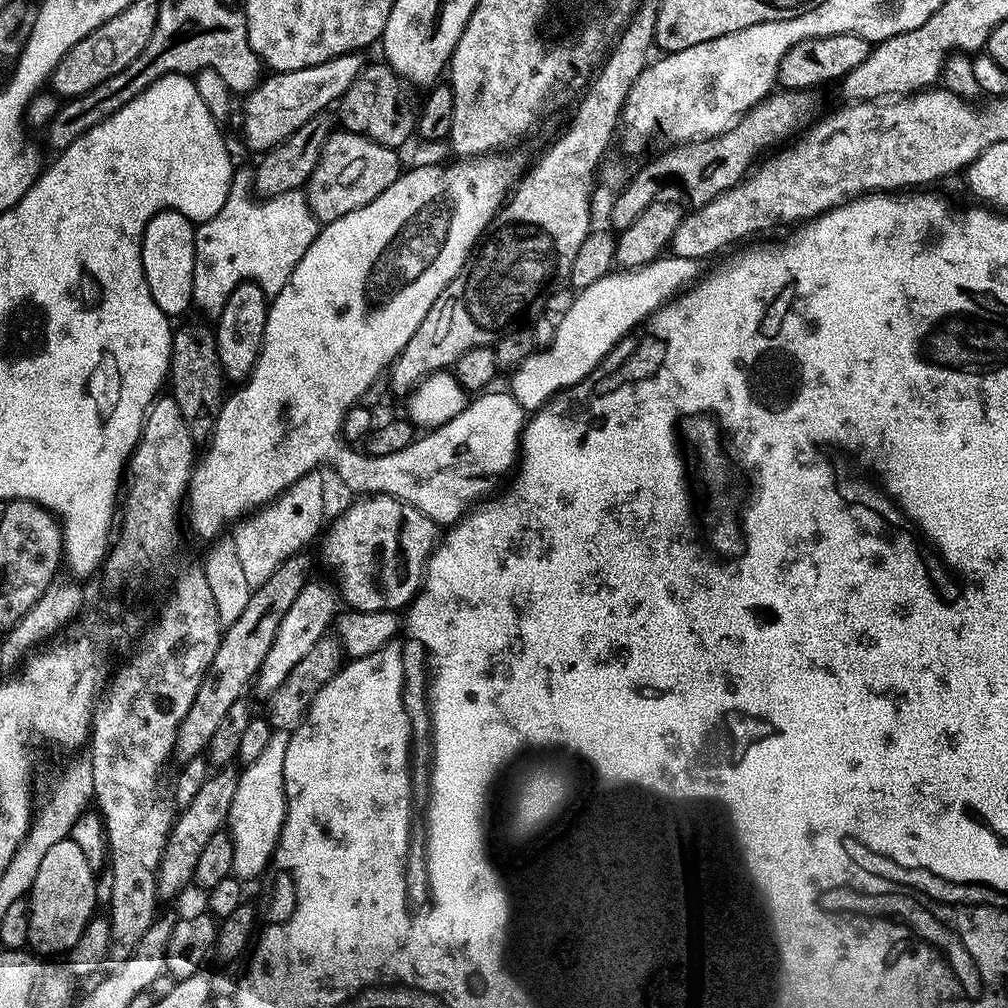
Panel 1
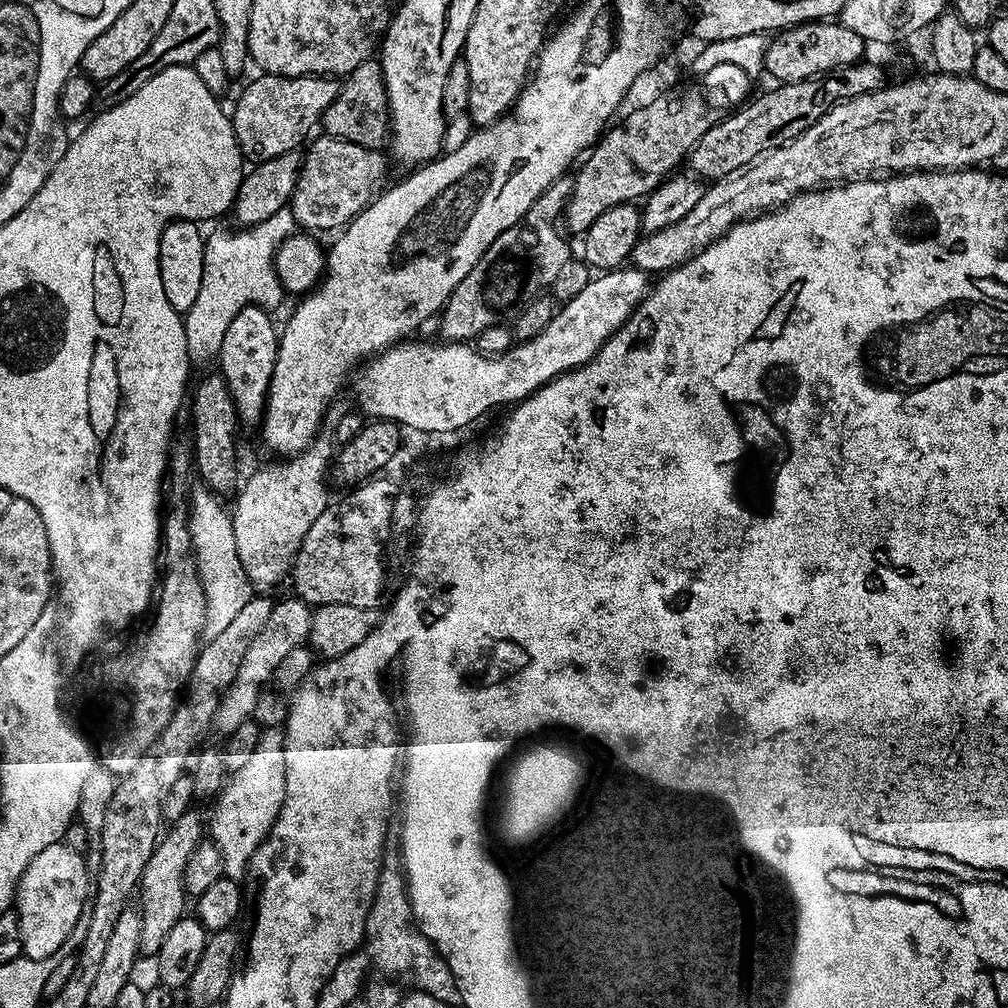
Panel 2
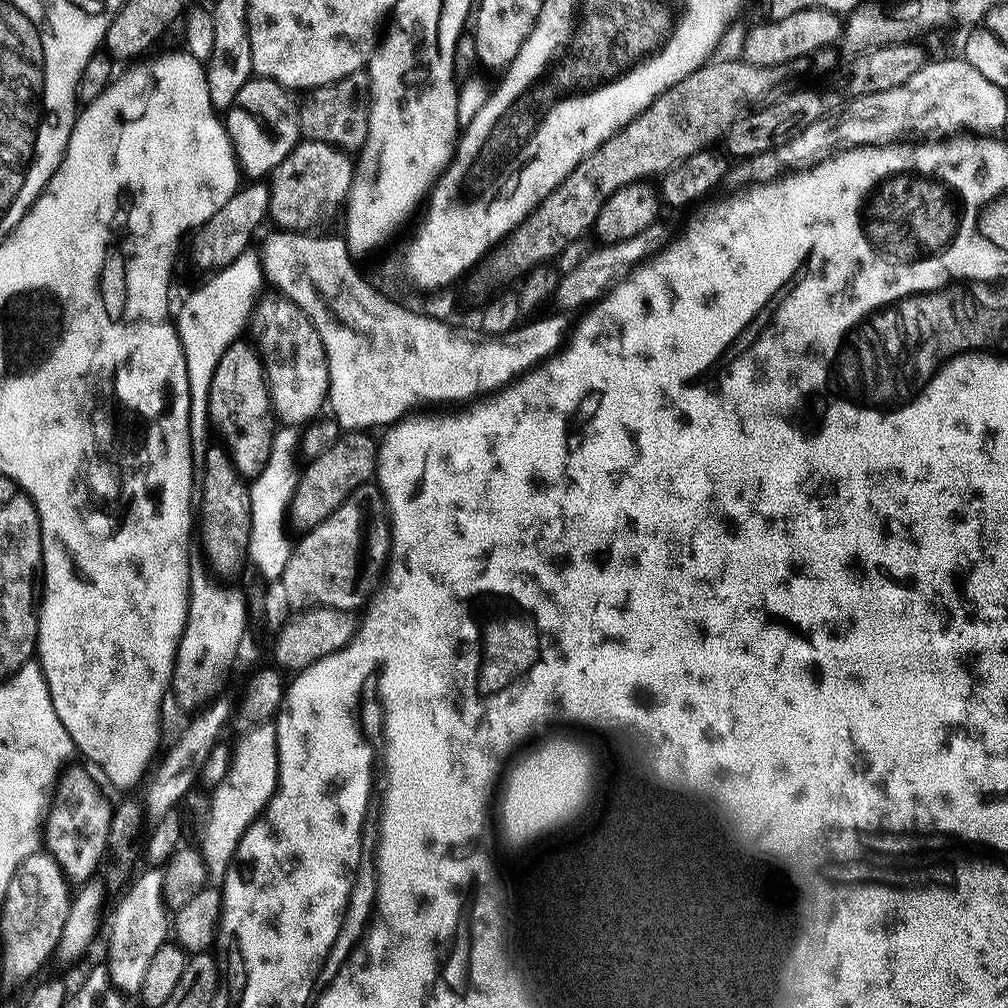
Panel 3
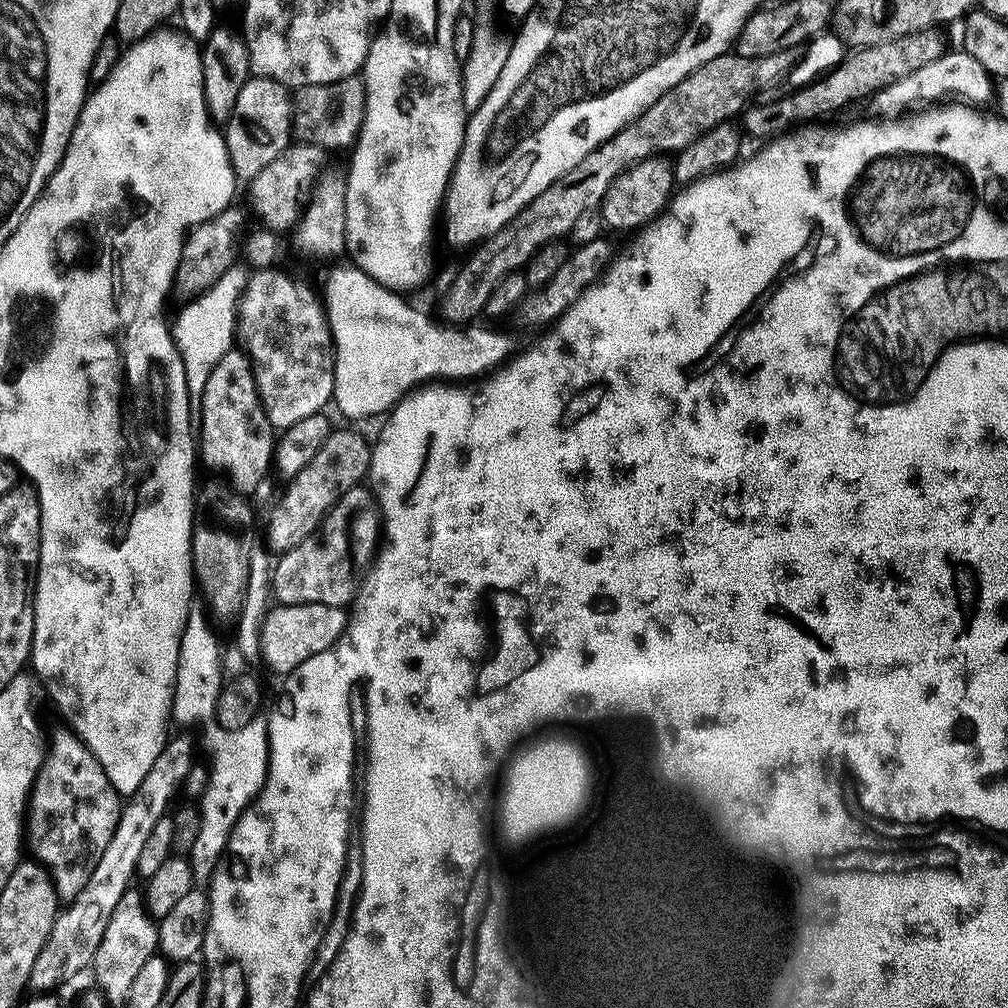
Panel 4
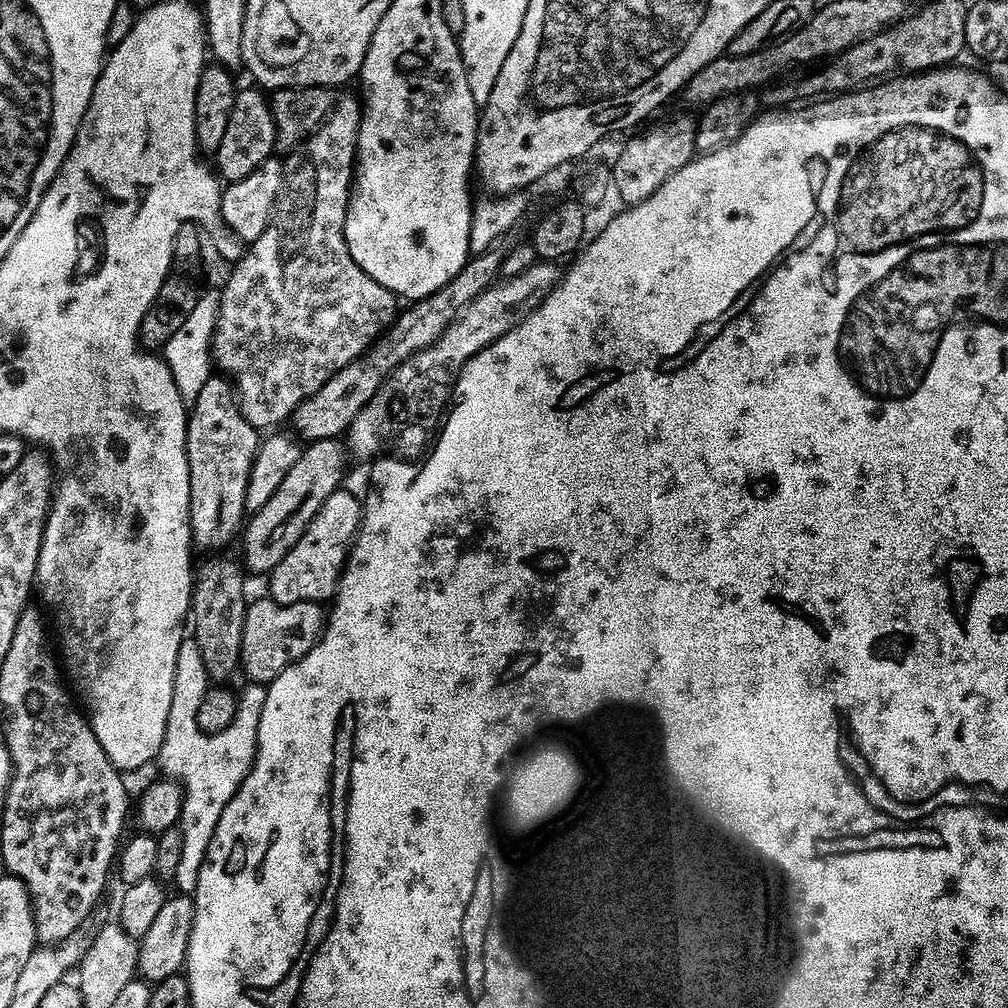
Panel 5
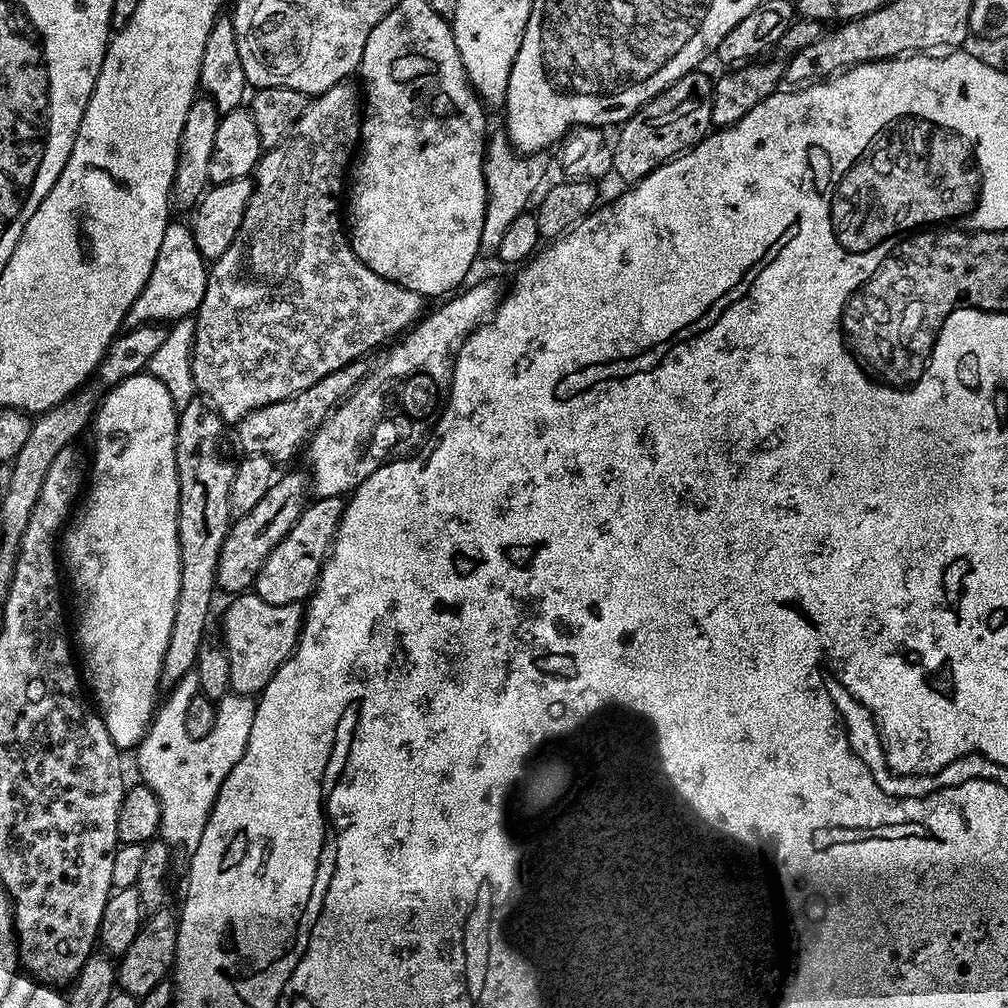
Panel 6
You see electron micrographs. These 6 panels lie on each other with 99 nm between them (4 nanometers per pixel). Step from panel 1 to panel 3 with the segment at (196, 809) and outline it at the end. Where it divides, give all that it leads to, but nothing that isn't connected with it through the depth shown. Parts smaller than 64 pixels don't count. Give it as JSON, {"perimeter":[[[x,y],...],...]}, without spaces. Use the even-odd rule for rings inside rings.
{"perimeter":[[[148,866],[145,869],[144,873],[141,871],[123,889],[123,892],[125,891],[124,897],[117,902],[116,909],[112,912],[112,921],[108,924],[108,961],[106,961],[108,976],[111,987],[115,991],[125,994],[139,993],[142,982],[146,978],[146,969],[149,968],[150,961],[153,960],[154,954],[158,954],[158,950],[170,936],[170,912],[164,903],[162,890],[164,873],[156,866]]]}

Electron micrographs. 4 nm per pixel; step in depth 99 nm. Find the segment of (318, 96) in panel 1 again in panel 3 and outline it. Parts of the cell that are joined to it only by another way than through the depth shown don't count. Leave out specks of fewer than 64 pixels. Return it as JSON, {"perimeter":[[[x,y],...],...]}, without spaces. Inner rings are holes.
{"perimeter":[[[253,78],[238,90],[238,98],[226,112],[228,137],[236,152],[236,163],[248,178],[264,178],[278,167],[302,139],[297,97],[278,82]]]}

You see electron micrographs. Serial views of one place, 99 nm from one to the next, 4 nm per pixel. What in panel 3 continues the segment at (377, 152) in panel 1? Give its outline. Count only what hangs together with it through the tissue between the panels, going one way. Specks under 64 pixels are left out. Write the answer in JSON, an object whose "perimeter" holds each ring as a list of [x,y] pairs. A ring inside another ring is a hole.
{"perimeter":[[[307,138],[301,139],[286,158],[270,173],[270,206],[268,215],[271,223],[280,230],[308,232],[327,212],[343,205],[348,199],[352,185],[354,160],[345,149],[336,148],[326,142]]]}

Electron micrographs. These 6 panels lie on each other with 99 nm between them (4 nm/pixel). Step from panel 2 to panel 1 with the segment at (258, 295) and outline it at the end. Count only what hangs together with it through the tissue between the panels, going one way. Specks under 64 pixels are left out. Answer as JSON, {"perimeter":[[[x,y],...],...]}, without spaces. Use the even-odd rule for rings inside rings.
{"perimeter":[[[237,171],[232,178],[232,188],[228,191],[226,206],[214,214],[214,218],[203,221],[196,231],[196,265],[194,266],[193,298],[195,307],[209,312],[212,318],[223,312],[232,291],[240,284],[258,284],[269,297],[275,298],[286,287],[292,272],[298,266],[302,254],[314,242],[321,230],[321,221],[316,219],[312,207],[308,205],[303,191],[283,192],[277,196],[257,198],[254,195],[254,176],[251,171]]]}

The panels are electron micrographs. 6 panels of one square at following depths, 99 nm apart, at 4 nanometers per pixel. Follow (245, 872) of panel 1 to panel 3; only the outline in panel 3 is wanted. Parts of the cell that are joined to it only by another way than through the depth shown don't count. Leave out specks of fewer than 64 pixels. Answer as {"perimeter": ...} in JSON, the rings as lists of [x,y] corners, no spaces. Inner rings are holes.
{"perimeter":[[[277,749],[272,752],[271,764],[272,767],[268,768],[236,768],[236,776],[232,776],[232,788],[215,785],[211,793],[212,805],[209,810],[208,825],[205,827],[204,836],[198,841],[200,853],[206,862],[209,885],[223,885],[224,875],[232,865],[242,834],[246,834],[249,826],[262,815],[264,807],[276,792],[276,779],[280,769]]]}

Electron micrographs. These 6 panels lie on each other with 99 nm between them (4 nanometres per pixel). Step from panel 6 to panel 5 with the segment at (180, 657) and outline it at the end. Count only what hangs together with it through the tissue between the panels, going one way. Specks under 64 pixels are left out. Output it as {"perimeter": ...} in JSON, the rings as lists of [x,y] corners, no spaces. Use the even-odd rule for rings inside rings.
{"perimeter":[[[223,374],[209,376],[206,386],[202,386],[198,398],[190,406],[186,430],[186,454],[190,466],[190,510],[187,515],[192,527],[192,543],[197,549],[205,548],[205,553],[212,554],[217,550],[227,549],[224,547],[235,536],[237,539],[246,516],[244,503],[247,482],[261,441],[257,428],[240,412],[236,389],[231,379]]]}

